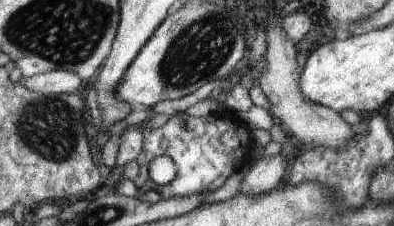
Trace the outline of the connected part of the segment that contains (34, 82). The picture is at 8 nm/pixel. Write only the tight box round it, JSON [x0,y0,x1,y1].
[22,70,83,95]

